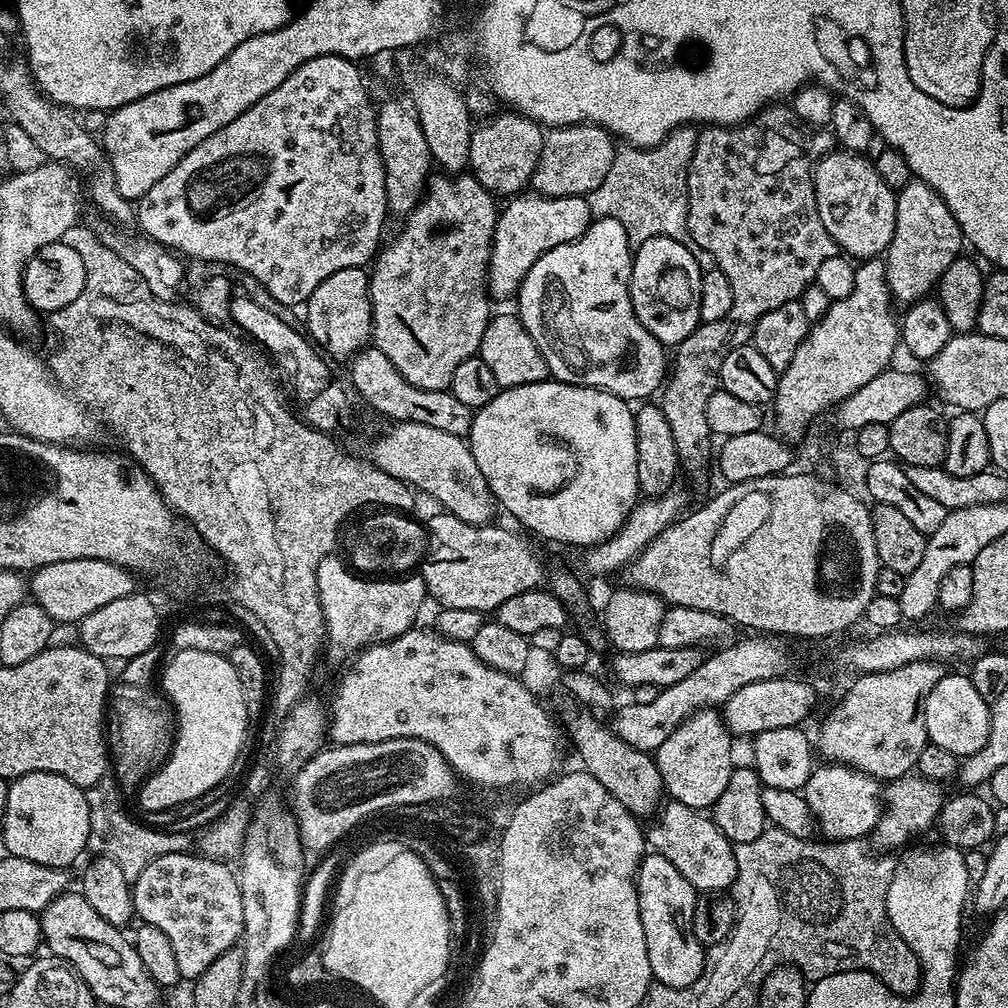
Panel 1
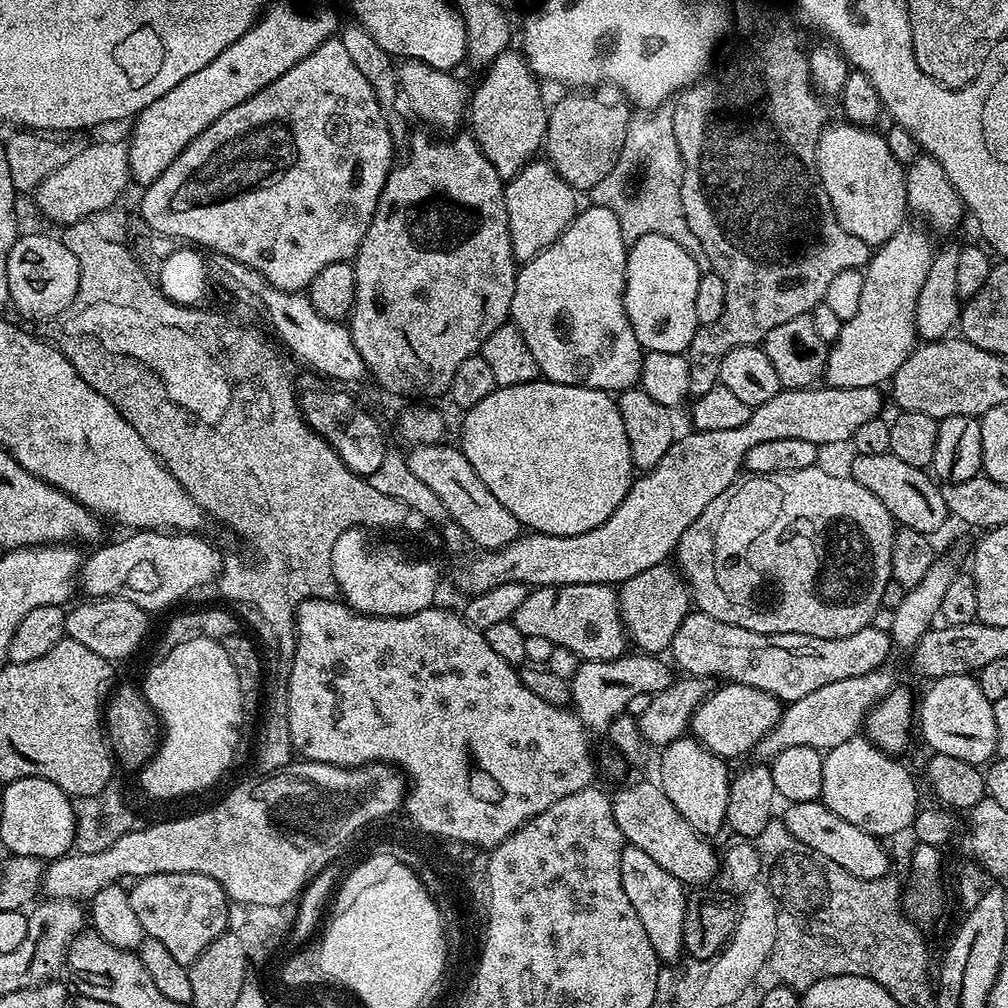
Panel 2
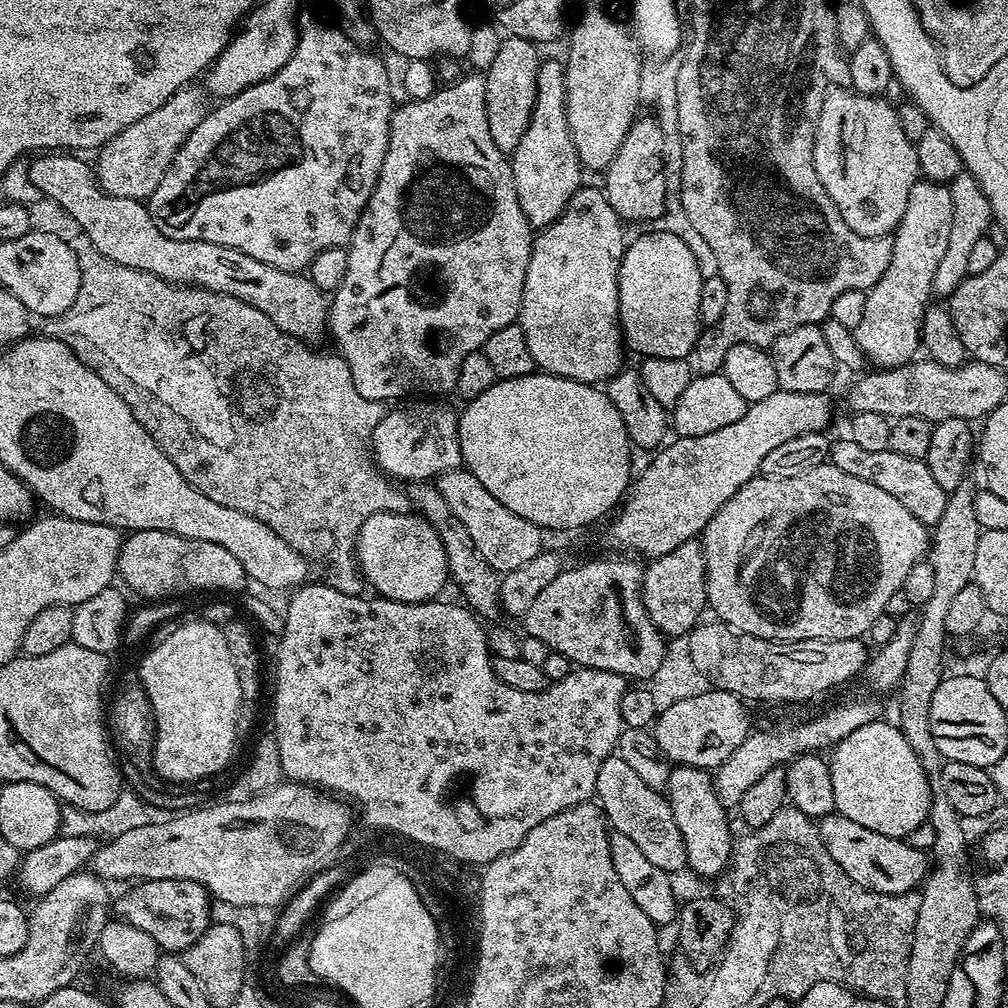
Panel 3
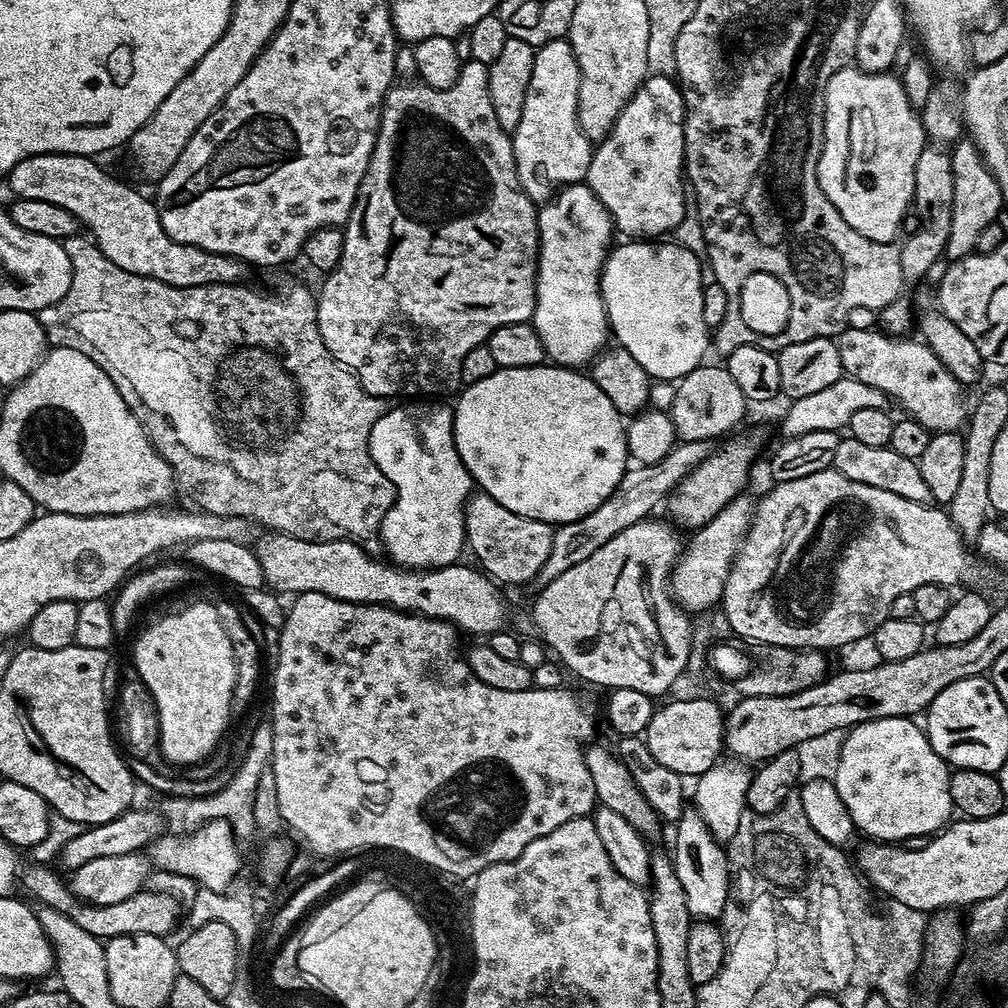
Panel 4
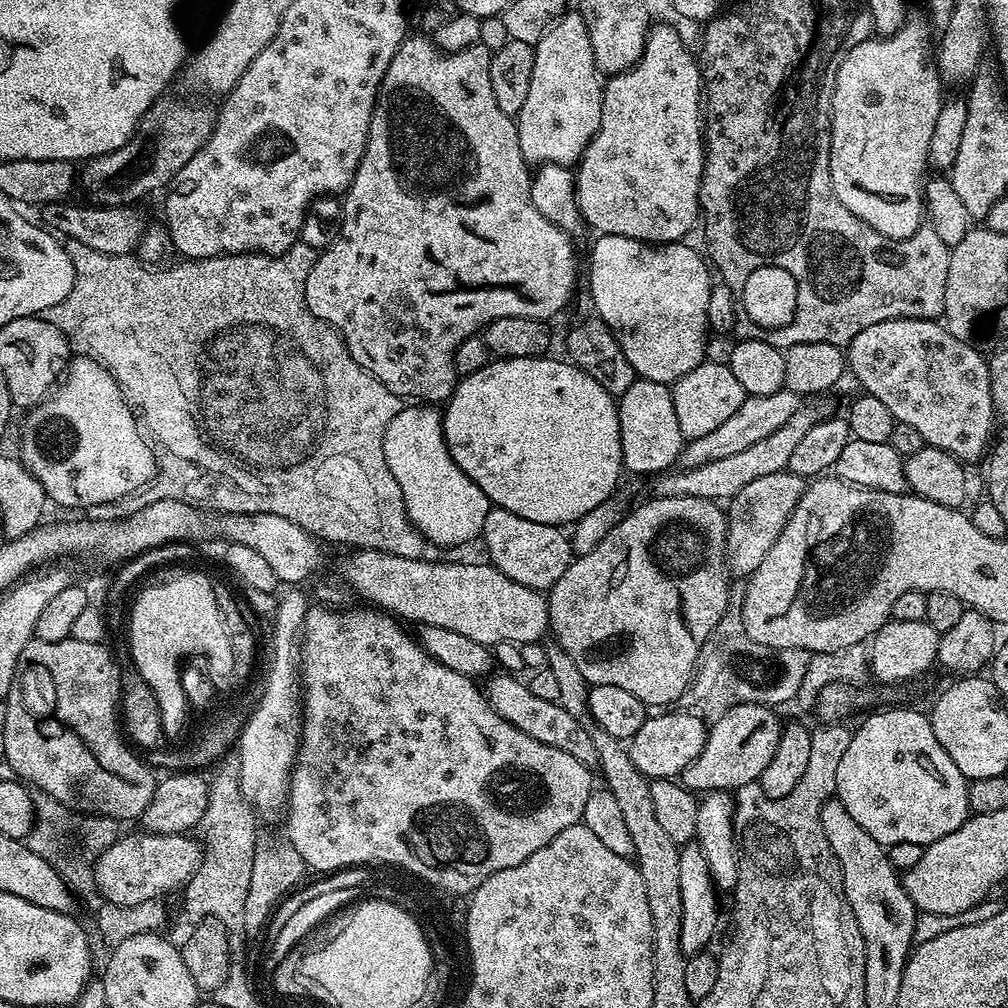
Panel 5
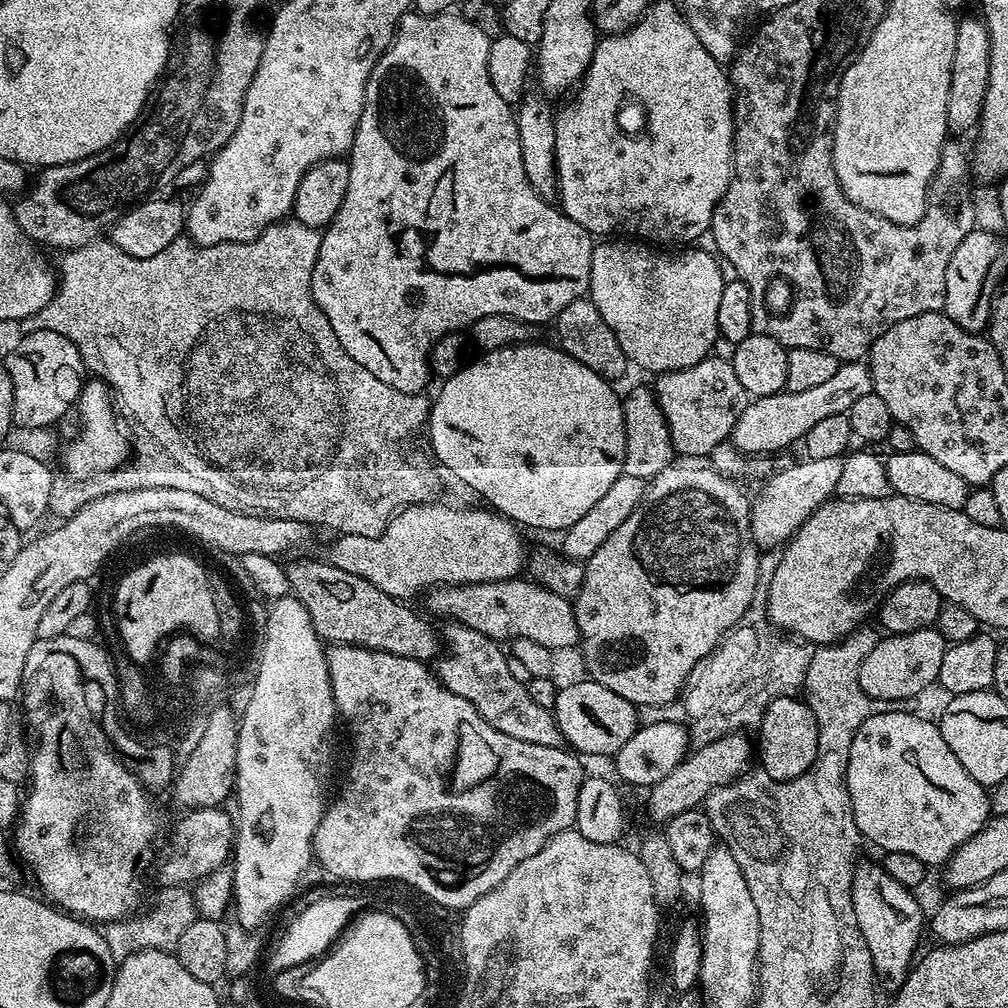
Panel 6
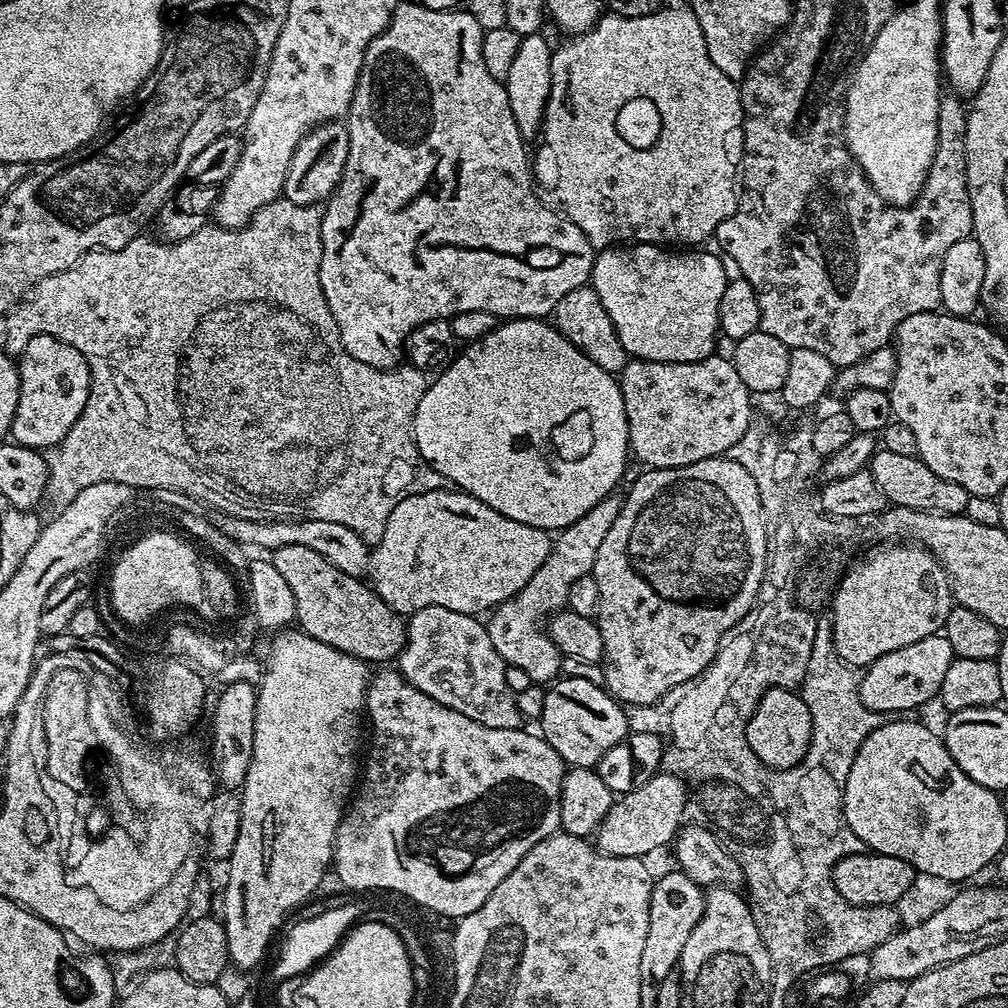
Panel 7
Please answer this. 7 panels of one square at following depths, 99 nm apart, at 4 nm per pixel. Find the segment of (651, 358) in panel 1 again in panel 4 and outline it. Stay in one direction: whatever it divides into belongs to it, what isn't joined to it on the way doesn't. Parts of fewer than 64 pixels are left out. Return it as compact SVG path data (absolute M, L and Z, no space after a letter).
M581 182L567 184L555 198L547 201L536 213L536 225L540 235L540 255L536 258L536 305L530 323L538 338L542 338L544 355L553 365L580 370L591 365L610 340L607 310L600 292L600 276L614 244L612 215L602 202L598 202L594 190Z

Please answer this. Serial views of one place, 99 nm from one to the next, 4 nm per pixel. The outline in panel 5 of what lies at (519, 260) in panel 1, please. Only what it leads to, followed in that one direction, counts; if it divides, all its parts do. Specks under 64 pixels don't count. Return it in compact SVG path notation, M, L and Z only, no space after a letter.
M576 10L565 12L564 17L534 47L536 53L534 54L534 74L530 74L530 90L526 93L526 102L523 104L522 110L514 117L516 129L518 130L518 146L522 150L522 158L529 166L539 166L542 164L567 164L569 166L575 166L579 164L580 155L584 153L586 146L594 138L594 134L598 130L600 119L602 118L602 106L604 105L602 76L601 73L596 71L596 63L592 57L592 47L590 46L588 31L584 25L584 17Z

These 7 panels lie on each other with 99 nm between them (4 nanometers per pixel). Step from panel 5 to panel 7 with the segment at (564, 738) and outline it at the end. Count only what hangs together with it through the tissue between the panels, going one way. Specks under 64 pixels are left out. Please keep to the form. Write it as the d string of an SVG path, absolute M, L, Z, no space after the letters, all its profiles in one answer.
M426 606L426 610L418 610L406 620L408 637L398 657L398 671L410 686L422 690L422 694L430 694L434 702L442 702L442 706L450 706L450 710L458 710L458 714L466 714L466 718L474 718L474 722L482 722L482 726L519 728L522 717L516 705L516 693L506 686L508 665L498 650L494 650L487 627L478 621L476 616L446 610L446 606Z

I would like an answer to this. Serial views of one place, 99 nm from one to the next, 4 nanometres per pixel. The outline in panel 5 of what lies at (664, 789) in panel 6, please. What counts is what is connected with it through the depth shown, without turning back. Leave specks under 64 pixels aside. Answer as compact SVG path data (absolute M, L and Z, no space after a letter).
M742 704L727 710L722 718L712 722L702 754L698 754L698 758L683 770L684 787L697 794L731 793L747 784L757 783L762 770L770 766L770 758L774 758L774 750L778 750L780 741L782 720L772 712L775 711L766 704Z

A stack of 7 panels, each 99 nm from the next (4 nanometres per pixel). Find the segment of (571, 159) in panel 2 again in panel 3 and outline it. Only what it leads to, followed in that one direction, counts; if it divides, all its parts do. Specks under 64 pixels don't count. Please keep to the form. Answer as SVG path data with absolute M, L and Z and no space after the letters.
M600 8L586 9L570 36L571 32L567 37L568 60L564 64L568 133L581 165L600 174L610 166L632 123L638 119L641 53L625 21L623 24L615 20Z

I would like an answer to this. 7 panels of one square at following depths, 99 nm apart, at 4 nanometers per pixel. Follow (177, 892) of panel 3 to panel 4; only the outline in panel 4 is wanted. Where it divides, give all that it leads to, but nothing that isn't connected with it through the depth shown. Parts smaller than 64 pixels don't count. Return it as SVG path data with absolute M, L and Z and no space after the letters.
M33 863L31 867L20 876L25 890L33 892L39 903L50 906L61 912L63 916L68 916L74 922L78 922L78 926L82 926L82 930L86 930L86 934L94 934L101 942L107 942L110 938L122 934L154 934L168 938L175 930L176 923L182 920L180 904L168 892L141 890L122 902L114 902L114 906L86 904L72 895L69 881L65 877L63 880L59 876L61 873L55 867L45 866L43 863Z

